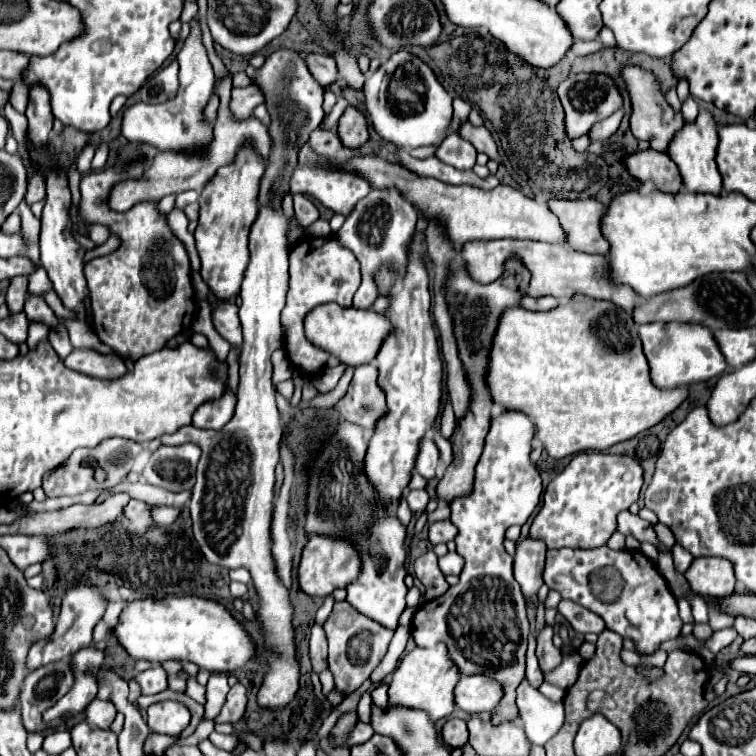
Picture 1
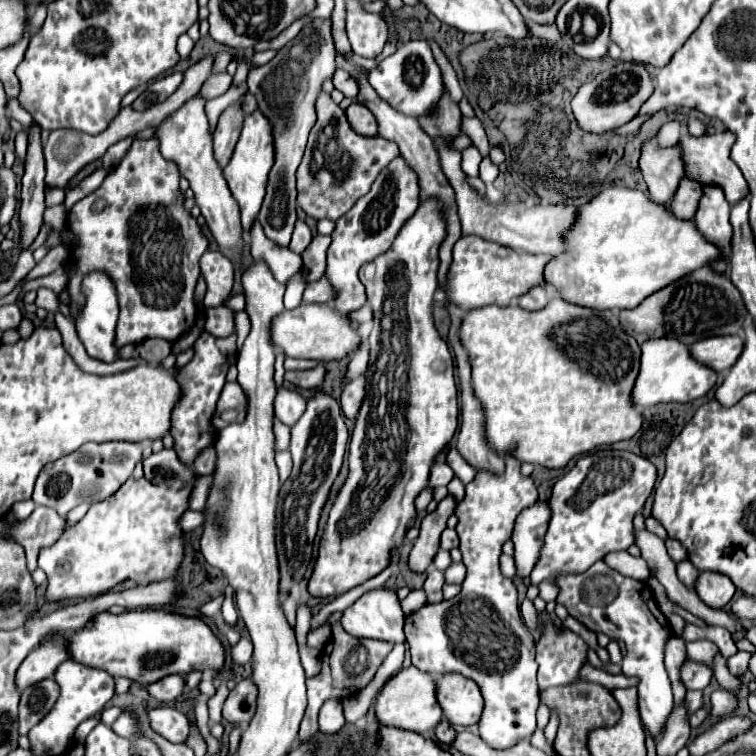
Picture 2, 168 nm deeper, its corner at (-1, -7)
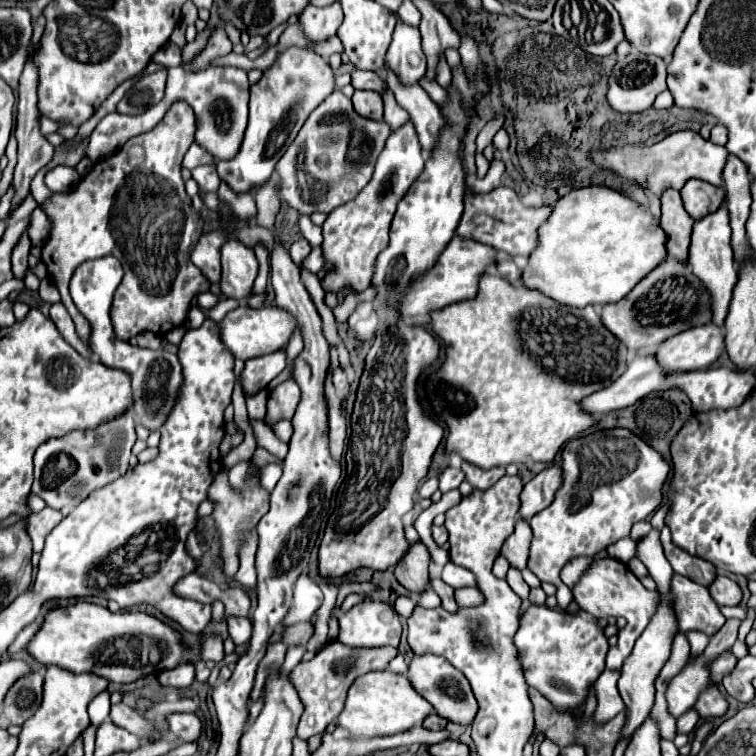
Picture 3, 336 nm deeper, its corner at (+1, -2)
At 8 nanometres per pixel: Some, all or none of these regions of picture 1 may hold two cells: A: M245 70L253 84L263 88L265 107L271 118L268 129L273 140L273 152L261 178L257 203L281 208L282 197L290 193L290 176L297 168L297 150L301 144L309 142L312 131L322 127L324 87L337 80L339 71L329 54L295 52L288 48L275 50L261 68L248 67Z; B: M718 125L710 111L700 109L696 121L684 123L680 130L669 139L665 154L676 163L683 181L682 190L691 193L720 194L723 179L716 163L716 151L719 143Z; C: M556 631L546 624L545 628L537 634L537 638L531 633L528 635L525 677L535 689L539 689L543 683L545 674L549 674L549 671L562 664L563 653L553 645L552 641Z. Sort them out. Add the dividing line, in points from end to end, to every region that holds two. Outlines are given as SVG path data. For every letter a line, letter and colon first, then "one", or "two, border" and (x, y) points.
A: two, border (306, 53), (303, 60), (307, 71), (324, 86)
B: one
C: two, border (537, 638), (535, 656), (538, 666), (544, 674)

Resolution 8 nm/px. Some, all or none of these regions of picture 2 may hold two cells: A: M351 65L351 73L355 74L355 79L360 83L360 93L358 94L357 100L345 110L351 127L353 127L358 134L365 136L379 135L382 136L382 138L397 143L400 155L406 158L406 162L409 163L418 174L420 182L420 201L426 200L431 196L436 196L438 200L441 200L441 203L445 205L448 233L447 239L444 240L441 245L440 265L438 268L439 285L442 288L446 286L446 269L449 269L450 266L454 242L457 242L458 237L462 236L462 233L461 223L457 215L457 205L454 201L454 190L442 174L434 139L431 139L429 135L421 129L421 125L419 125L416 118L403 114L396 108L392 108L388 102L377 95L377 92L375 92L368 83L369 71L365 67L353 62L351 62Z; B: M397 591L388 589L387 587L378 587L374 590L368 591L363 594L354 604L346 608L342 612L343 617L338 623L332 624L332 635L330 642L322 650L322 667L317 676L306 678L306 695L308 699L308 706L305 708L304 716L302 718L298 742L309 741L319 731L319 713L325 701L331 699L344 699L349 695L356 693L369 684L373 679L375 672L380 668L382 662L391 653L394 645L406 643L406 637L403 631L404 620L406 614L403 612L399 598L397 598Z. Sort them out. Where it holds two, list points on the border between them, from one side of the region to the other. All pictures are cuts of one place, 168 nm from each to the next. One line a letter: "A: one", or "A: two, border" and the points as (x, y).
A: two, border (357, 100), (361, 100), (376, 119), (378, 134)
B: two, border (338, 623), (351, 636), (388, 641), (393, 645)

